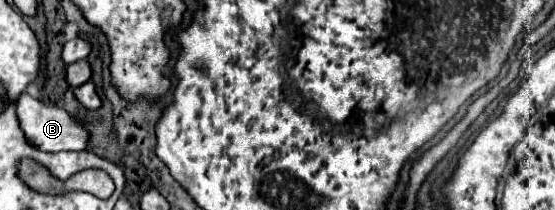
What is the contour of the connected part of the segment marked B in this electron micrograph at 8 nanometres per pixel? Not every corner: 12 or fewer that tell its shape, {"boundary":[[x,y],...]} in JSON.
{"boundary":[[29,93],[17,119],[41,151],[83,151],[87,131],[57,105]]}

